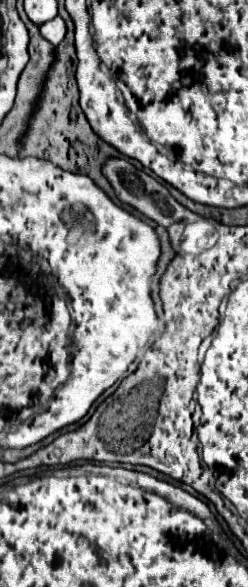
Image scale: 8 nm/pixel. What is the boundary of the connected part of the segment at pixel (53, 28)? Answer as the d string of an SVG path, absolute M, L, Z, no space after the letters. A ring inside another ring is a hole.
M56 16L56 18L48 20L46 24L42 24L42 26L40 26L40 32L42 32L42 36L44 36L48 42L52 42L54 46L58 46L58 44L62 42L64 34L66 34L66 24L64 24L64 20L62 20L60 16Z

